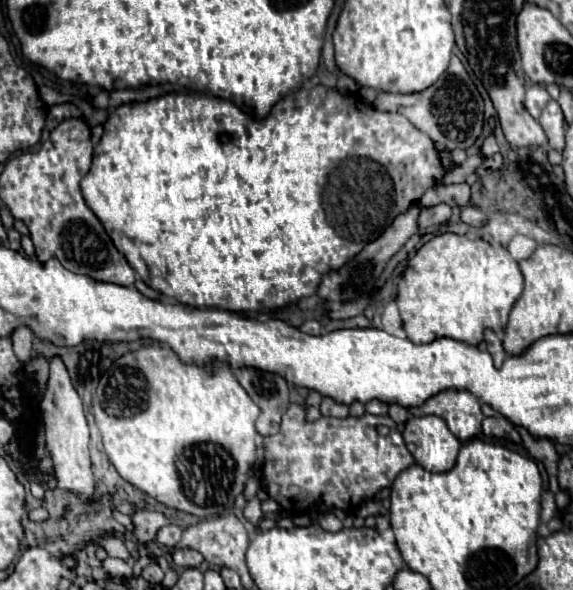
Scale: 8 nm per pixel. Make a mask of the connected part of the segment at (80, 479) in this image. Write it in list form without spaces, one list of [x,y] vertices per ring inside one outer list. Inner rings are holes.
[[[58,356],[50,360],[50,378],[40,408],[42,408],[44,428],[46,428],[46,448],[54,460],[58,488],[66,488],[76,492],[82,498],[90,498],[94,494],[94,476],[92,476],[90,456],[88,456],[88,424],[82,410],[82,400],[76,388],[72,386],[64,362]]]

